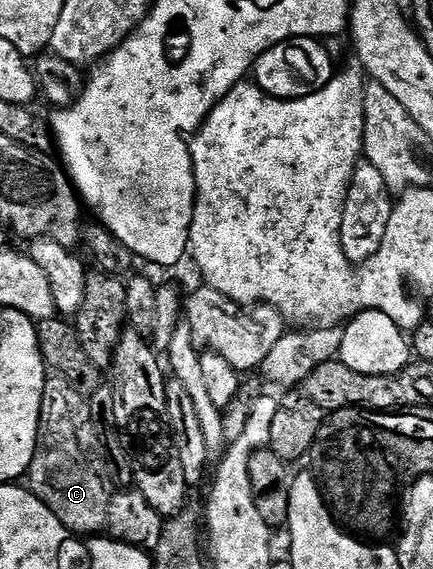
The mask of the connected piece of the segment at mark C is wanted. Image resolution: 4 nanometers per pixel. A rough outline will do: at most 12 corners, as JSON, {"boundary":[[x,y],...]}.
{"boundary":[[48,376],[31,492],[72,534],[113,486],[88,398]]}

